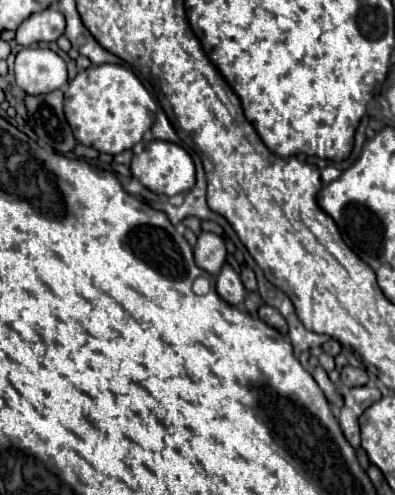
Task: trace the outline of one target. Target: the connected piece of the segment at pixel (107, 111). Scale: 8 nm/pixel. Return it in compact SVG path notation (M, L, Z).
M92 65L80 71L64 91L64 113L76 141L100 153L118 155L140 143L144 131L154 123L152 111L156 111L156 101L140 79L122 65Z

